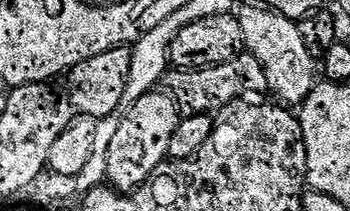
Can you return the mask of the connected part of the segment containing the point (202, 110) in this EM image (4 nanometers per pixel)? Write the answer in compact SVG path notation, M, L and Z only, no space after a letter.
M241 53L235 59L226 61L222 65L201 67L198 71L173 70L167 76L167 83L169 87L167 90L176 100L176 106L188 115L215 113L221 107L227 107L229 103L243 100L247 96L244 95L247 91L253 91L256 94L253 96L260 97L263 96L260 95L263 91L269 90L268 72L260 64L259 58L252 53Z

